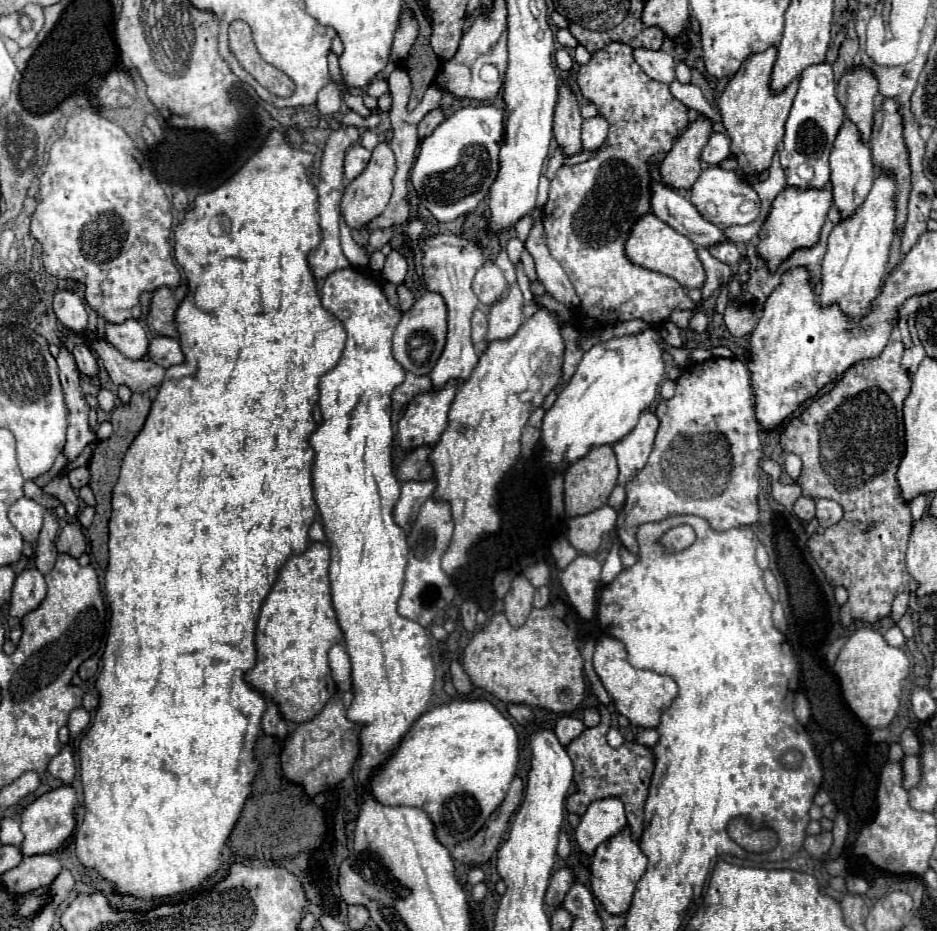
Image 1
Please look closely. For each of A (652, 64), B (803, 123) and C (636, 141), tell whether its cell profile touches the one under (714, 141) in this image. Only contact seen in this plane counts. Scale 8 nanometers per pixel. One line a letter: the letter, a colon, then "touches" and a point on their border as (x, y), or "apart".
A: apart
B: apart
C: apart

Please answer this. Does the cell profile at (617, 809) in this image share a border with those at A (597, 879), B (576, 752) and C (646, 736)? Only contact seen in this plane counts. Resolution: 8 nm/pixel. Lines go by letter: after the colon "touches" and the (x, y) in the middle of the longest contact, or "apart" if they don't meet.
A: touches (607, 839)
B: touches (609, 797)
C: apart

